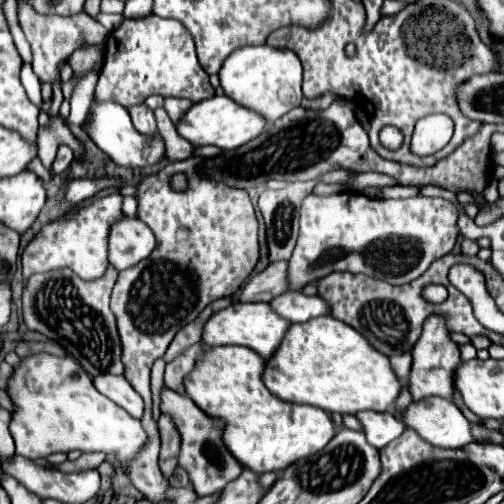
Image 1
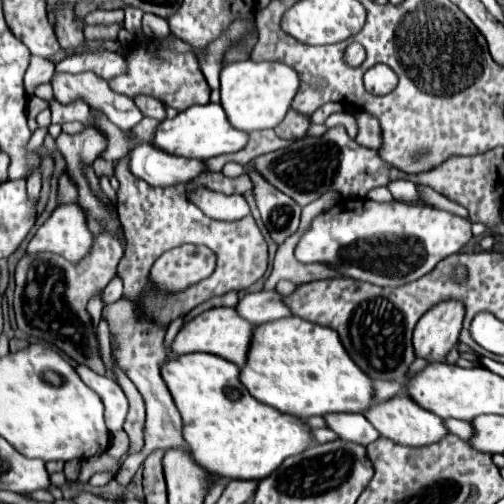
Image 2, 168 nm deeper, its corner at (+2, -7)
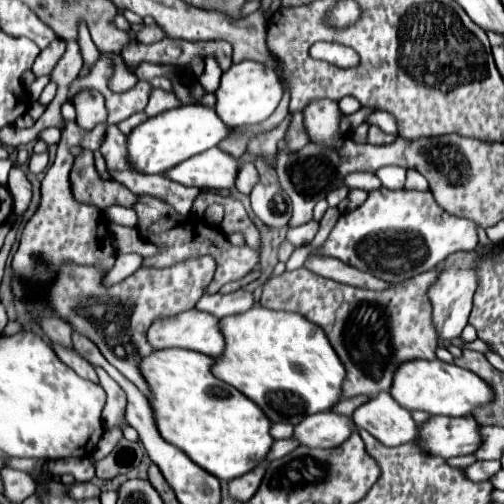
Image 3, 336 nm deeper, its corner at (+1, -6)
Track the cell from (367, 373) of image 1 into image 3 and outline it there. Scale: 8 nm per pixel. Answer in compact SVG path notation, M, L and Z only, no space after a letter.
M255 307L255 309L249 309L247 313L221 319L221 331L227 341L227 347L223 355L217 357L213 375L233 385L243 395L247 395L253 403L257 403L273 423L287 421L287 423L297 425L305 415L327 411L343 399L345 367L339 355L335 355L321 327L303 319L301 315Z

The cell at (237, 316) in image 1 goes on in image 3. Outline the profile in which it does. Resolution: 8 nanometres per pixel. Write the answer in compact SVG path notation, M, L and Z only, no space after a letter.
M197 309L155 321L147 331L147 339L155 349L193 349L209 357L221 355L225 347L219 319Z

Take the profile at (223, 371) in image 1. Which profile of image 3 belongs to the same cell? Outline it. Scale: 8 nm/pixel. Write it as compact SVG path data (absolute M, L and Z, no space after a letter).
M161 349L141 361L141 373L145 375L151 393L153 393L153 409L157 417L157 427L163 439L179 447L187 453L187 457L197 463L207 473L215 475L217 479L231 481L247 471L253 471L261 463L265 463L275 439L271 435L271 419L263 415L257 403L251 403L241 391L217 379L211 371L215 359L197 351L189 349Z

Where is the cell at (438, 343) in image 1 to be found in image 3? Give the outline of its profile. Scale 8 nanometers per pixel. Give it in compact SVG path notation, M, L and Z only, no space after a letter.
M459 251L457 255L451 255L445 261L443 273L439 275L437 283L429 289L431 293L429 297L433 303L433 325L439 339L445 339L445 341L455 339L461 335L463 327L467 325L467 317L473 307L473 293L477 289L477 279L475 279L475 269L473 269L475 259L479 259L475 251Z

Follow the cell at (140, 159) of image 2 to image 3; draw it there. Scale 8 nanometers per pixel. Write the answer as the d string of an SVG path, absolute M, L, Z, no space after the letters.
M213 147L165 171L163 175L187 187L199 189L231 189L235 185L239 163L229 153Z

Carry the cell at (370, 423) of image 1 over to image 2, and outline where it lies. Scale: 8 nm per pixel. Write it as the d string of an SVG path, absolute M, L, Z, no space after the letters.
M326 414L322 418L326 422L326 428L336 432L336 436L344 442L356 442L368 446L380 436L376 428L362 414Z

